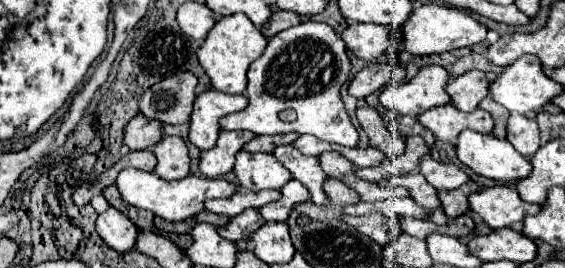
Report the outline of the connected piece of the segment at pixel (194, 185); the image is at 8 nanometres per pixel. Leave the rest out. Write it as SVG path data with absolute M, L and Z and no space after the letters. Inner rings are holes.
M126 168L118 174L116 186L120 188L122 200L128 202L130 206L142 208L142 210L150 210L156 216L162 216L170 222L176 220L186 220L196 216L198 212L206 210L204 208L204 200L210 198L228 198L236 192L236 186L228 180L220 180L220 178L204 178L204 176L186 176L182 180L176 182L168 182L160 176L156 176L154 172L140 172L136 168Z

